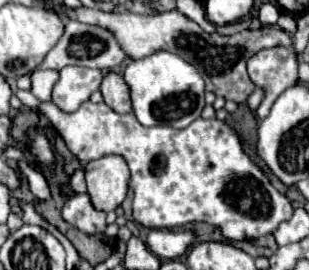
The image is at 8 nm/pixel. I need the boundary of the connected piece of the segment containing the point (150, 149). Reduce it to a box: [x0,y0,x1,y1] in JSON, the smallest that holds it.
[16,91,292,241]

